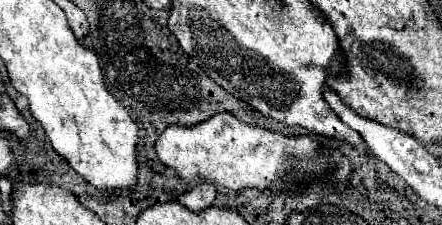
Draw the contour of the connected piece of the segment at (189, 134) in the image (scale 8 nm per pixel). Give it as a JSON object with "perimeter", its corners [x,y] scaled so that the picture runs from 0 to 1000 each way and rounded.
{"perimeter":[[[507,498],[489,507],[439,560],[385,551],[362,596],[348,640],[353,693],[367,729],[398,756],[398,782],[421,818],[475,809],[511,827],[520,844],[584,836],[584,844],[643,844],[661,836],[670,809],[701,809],[729,791],[747,738],[760,738],[760,782],[751,791],[765,818],[787,818],[792,720],[787,702],[756,658],[724,658],[719,622],[697,604],[638,604],[615,578],[593,578],[584,560],[543,542],[534,516]]]}

